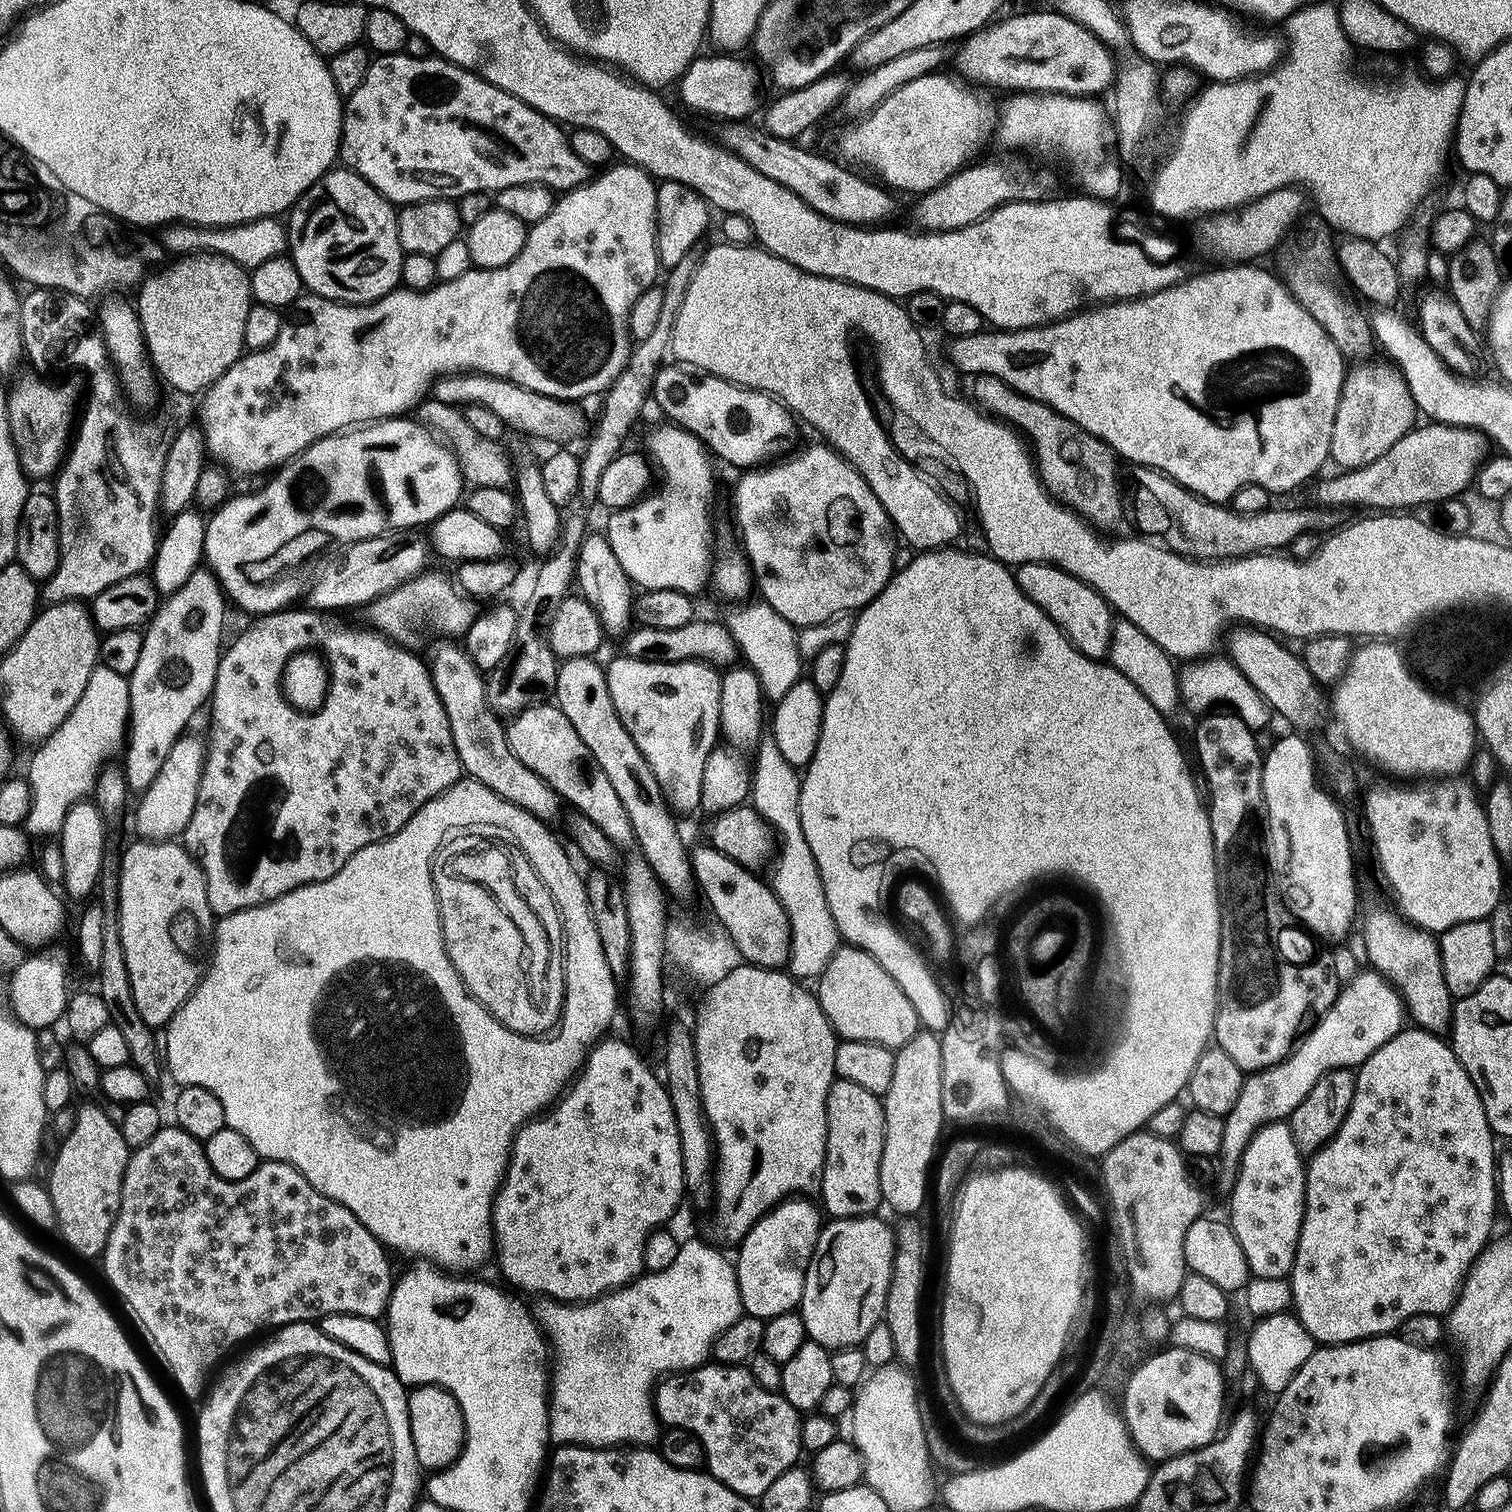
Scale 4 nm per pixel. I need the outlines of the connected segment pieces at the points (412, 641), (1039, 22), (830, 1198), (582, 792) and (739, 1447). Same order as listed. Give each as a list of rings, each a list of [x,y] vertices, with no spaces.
[[[425,570],[367,605],[367,623],[409,650],[415,649],[415,644],[423,642],[428,628],[437,632],[440,638],[463,637],[477,617],[478,608],[472,605],[475,603],[453,581],[452,584],[442,573]]]
[[[1049,10],[1049,12],[1022,12],[1018,16],[1010,16],[1001,24],[997,22],[989,23],[987,26],[980,29],[978,32],[973,32],[971,36],[967,37],[959,45],[960,49],[956,52],[956,68],[955,71],[959,73],[963,79],[971,82],[976,86],[988,86],[990,84],[994,88],[1012,88],[1008,90],[1021,90],[1026,94],[1055,94],[1057,96],[1091,96],[1093,98],[1099,97],[1099,92],[1104,92],[1113,87],[1114,81],[1118,75],[1117,61],[1112,61],[1114,56],[1113,49],[1106,47],[1099,38],[1090,30],[1086,30],[1086,26],[1082,26],[1076,20],[1072,20],[1068,16],[1062,15],[1061,12]]]
[[[835,1079],[828,1091],[826,1098],[826,1126],[828,1133],[826,1134],[826,1154],[824,1155],[824,1173],[818,1185],[818,1193],[824,1199],[822,1208],[829,1217],[837,1220],[845,1220],[846,1218],[858,1218],[859,1216],[870,1216],[877,1211],[876,1207],[881,1207],[882,1199],[880,1194],[879,1178],[880,1178],[880,1163],[882,1162],[882,1150],[884,1149],[884,1101],[881,1097],[876,1096],[870,1090],[864,1089],[863,1086],[858,1086],[858,1082],[850,1082],[849,1080]]]
[[[545,702],[536,704],[532,708],[511,717],[507,721],[506,731],[510,750],[538,778],[542,778],[555,790],[565,805],[571,806],[575,811],[586,814],[606,838],[617,846],[631,845],[634,837],[630,818],[626,818],[626,806],[618,799],[614,786],[610,786],[610,778],[606,778],[604,771],[596,765],[590,750],[586,750],[586,742],[578,738],[578,730],[570,726],[570,718],[562,714],[562,710],[555,703]]]
[[[705,1362],[699,1368],[691,1369],[687,1372],[669,1375],[667,1378],[661,1379],[654,1389],[654,1407],[656,1410],[656,1418],[661,1425],[667,1426],[672,1430],[687,1432],[696,1437],[700,1443],[700,1451],[702,1460],[706,1465],[708,1475],[712,1476],[718,1482],[722,1482],[730,1490],[734,1490],[740,1496],[749,1498],[758,1498],[762,1494],[766,1494],[766,1490],[770,1490],[770,1486],[775,1482],[781,1474],[786,1474],[786,1470],[797,1467],[799,1456],[802,1456],[800,1446],[800,1422],[802,1419],[801,1413],[796,1411],[794,1406],[790,1406],[790,1402],[779,1391],[771,1392],[764,1389],[752,1377],[752,1373],[747,1367],[734,1365],[719,1364],[717,1362]]]

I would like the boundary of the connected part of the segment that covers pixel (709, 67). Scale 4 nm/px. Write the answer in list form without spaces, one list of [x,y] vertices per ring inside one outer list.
[[[736,54],[697,55],[678,81],[680,100],[692,112],[713,116],[719,122],[744,122],[760,104],[760,76],[755,63],[747,64]]]

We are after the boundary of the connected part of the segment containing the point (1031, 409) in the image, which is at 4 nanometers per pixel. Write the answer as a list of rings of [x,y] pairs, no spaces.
[[[979,374],[970,383],[975,398],[973,401],[985,413],[1015,426],[1021,433],[1028,433],[1034,440],[1032,448],[1040,480],[1052,496],[1101,531],[1106,532],[1106,529],[1119,524],[1123,512],[1124,515],[1126,512],[1123,491],[1117,483],[1115,485],[1110,480],[1104,480],[1093,471],[1114,460],[1114,453],[1104,440],[1054,411],[1048,404],[1021,395],[996,375]]]

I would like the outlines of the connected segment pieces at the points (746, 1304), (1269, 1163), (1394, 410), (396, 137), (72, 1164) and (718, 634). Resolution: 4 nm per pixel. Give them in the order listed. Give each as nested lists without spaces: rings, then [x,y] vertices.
[[[789,1198],[780,1201],[748,1231],[738,1245],[740,1253],[734,1256],[734,1267],[738,1278],[741,1309],[749,1316],[756,1316],[762,1321],[770,1321],[793,1311],[802,1298],[802,1286],[810,1258],[814,1254],[816,1240],[820,1237],[822,1212],[808,1201],[808,1198]]]
[[[1277,1122],[1262,1126],[1250,1138],[1240,1159],[1240,1166],[1231,1181],[1232,1217],[1230,1223],[1238,1238],[1238,1246],[1246,1256],[1248,1271],[1253,1277],[1285,1279],[1291,1273],[1294,1254],[1298,1246],[1298,1234],[1302,1230],[1304,1217],[1304,1173],[1305,1157],[1294,1142],[1294,1134],[1287,1123]]]
[[[1388,362],[1376,363],[1357,365],[1345,375],[1344,389],[1338,402],[1332,441],[1330,442],[1330,460],[1333,465],[1337,464],[1337,469],[1353,470],[1374,462],[1376,458],[1381,458],[1382,454],[1386,454],[1390,450],[1390,446],[1394,446],[1417,423],[1418,409],[1412,400],[1408,383],[1404,380],[1399,368]]]
[[[407,54],[389,57],[377,55],[374,62],[369,63],[362,86],[358,86],[358,90],[354,90],[354,94],[346,97],[346,103],[342,108],[338,160],[343,167],[351,168],[359,176],[366,178],[366,182],[370,182],[370,186],[374,186],[374,190],[378,190],[378,194],[385,196],[393,206],[417,204],[423,200],[459,202],[466,194],[475,192],[492,194],[501,192],[506,186],[518,186],[519,184],[545,184],[546,187],[563,194],[571,192],[581,184],[588,183],[590,179],[590,165],[571,149],[569,133],[557,121],[550,119],[549,116],[543,116],[536,108],[530,107],[506,90],[486,82],[480,76],[475,76],[473,72],[467,72],[465,68],[457,68],[456,65],[449,64],[447,60],[437,58],[432,54],[425,57]]]
[[[96,1104],[75,1109],[76,1121],[68,1137],[59,1141],[52,1173],[46,1187],[54,1202],[56,1228],[60,1236],[80,1256],[103,1257],[110,1230],[120,1209],[122,1182],[130,1149],[122,1138],[120,1125]]]
[[[701,618],[692,619],[688,624],[678,628],[659,629],[638,626],[625,635],[622,643],[624,643],[623,655],[634,657],[636,660],[678,662],[696,659],[703,660],[716,668],[731,667],[740,654],[725,623],[701,620]]]

